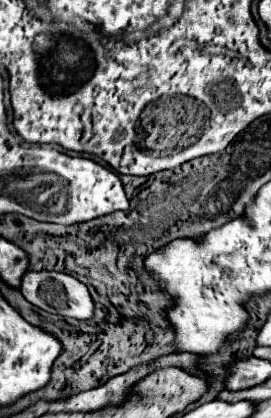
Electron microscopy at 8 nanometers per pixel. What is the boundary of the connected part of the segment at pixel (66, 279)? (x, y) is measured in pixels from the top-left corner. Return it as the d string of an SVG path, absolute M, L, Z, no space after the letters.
M26 271L22 277L20 291L32 305L36 305L38 309L42 309L46 313L54 313L54 315L62 315L62 317L74 317L74 319L90 319L94 315L94 301L88 293L88 287L68 273Z

